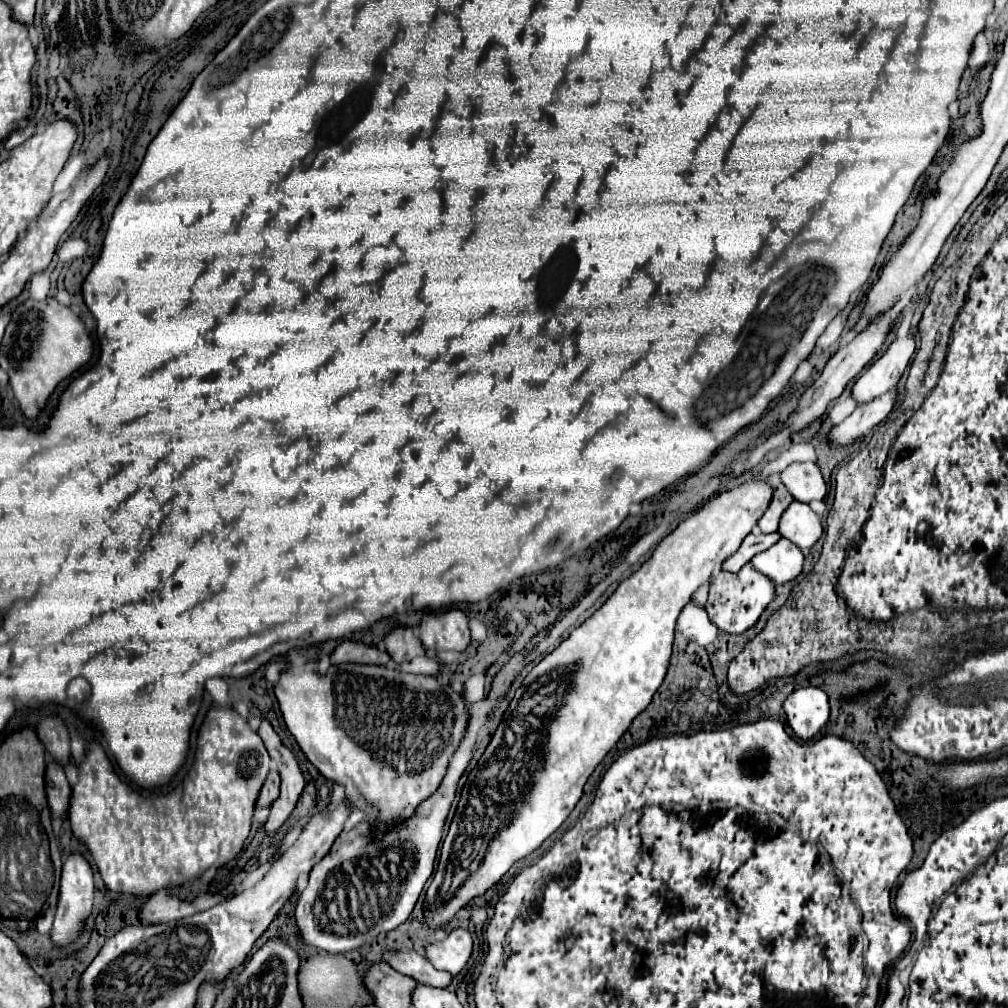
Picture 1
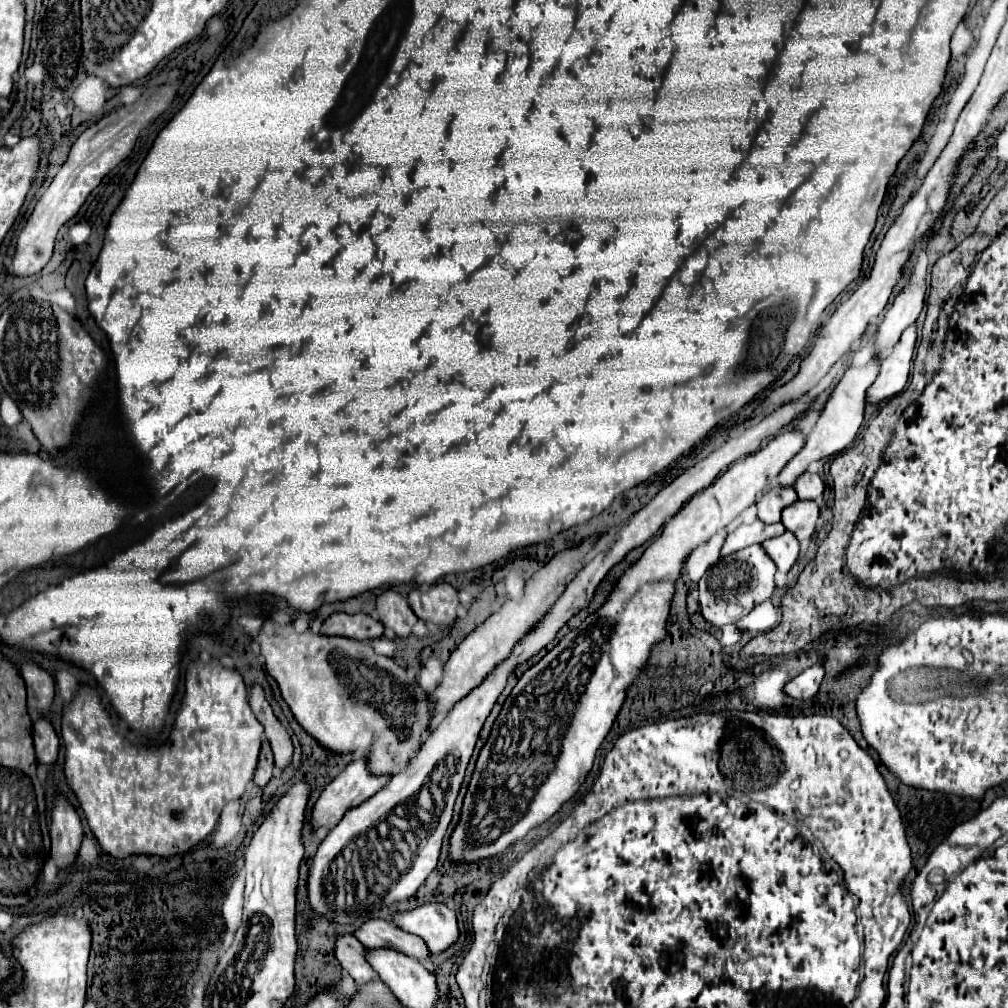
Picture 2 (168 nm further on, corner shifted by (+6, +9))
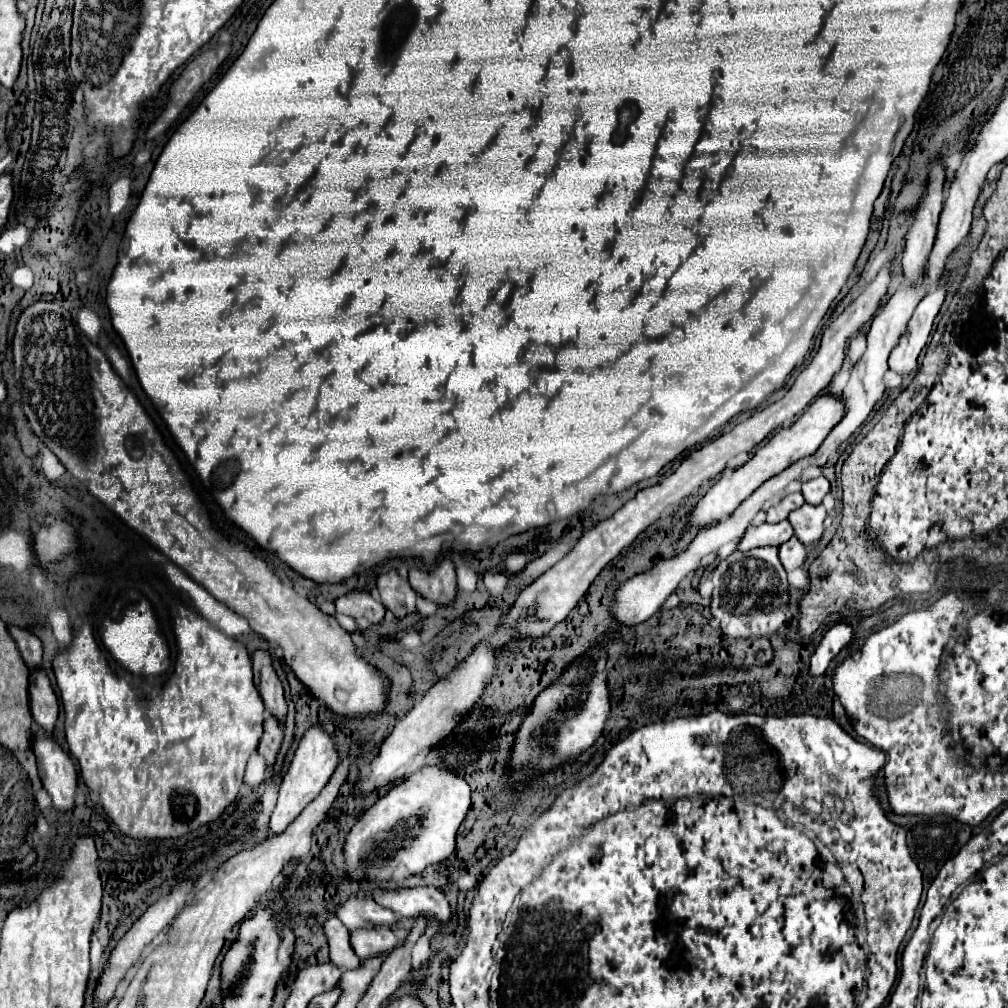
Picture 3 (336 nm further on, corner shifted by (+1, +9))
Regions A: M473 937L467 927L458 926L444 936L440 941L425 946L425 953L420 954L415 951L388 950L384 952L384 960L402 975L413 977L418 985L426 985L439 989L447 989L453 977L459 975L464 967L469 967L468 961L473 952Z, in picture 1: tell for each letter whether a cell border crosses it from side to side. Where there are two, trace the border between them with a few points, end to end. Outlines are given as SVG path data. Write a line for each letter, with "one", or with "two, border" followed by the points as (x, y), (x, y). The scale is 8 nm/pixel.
A: two, border (424, 954), (436, 968), (446, 970), (454, 975)

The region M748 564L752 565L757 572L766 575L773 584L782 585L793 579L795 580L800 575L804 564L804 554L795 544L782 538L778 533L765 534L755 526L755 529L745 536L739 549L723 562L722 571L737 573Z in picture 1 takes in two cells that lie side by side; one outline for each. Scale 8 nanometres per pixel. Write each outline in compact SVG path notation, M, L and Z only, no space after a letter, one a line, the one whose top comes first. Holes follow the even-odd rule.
M755 526L755 529L751 530L751 532L745 536L739 549L723 562L722 571L728 573L739 572L745 565L750 564L754 555L769 549L769 547L772 547L779 539L782 539L782 537L779 536L778 533L765 534Z
M782 538L750 561L753 569L766 575L770 582L782 585L792 581L802 572L804 554L791 541Z

